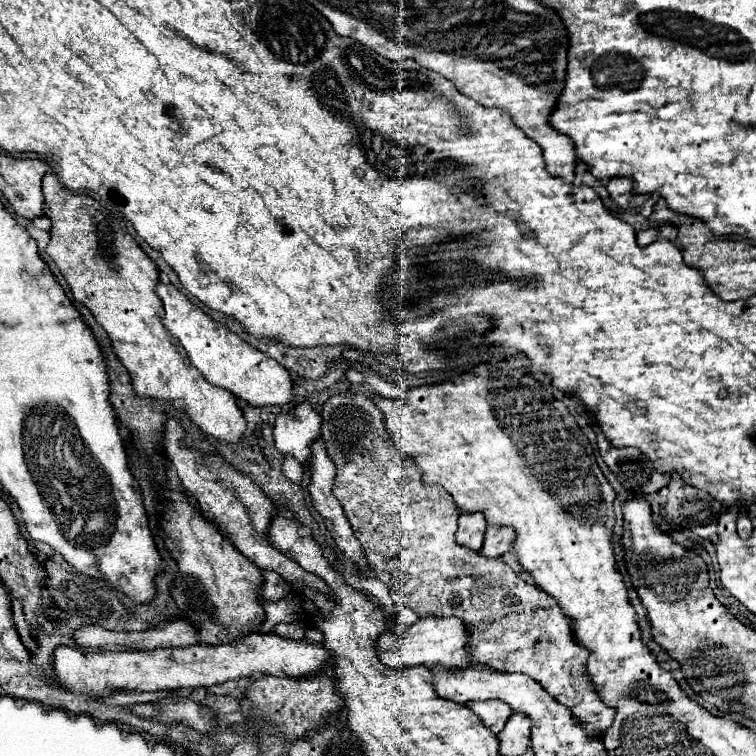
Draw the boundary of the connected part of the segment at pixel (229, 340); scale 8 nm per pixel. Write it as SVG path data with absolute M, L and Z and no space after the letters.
M156 285L156 295L162 299L166 317L164 327L182 343L186 349L190 363L212 383L218 387L228 389L236 397L244 399L250 405L262 407L262 405L286 405L292 399L292 379L288 369L284 369L278 361L264 355L244 339L240 339L236 333L226 329L224 325L216 323L206 315L202 309L198 309L182 291L178 291L174 285Z

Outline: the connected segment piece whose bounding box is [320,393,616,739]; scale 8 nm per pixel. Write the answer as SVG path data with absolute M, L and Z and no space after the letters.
M338 393L338 395L332 395L332 397L322 405L320 415L322 415L322 419L324 419L324 421L322 421L322 439L326 441L328 455L330 455L330 459L336 463L336 469L338 469L338 471L336 471L336 479L334 479L334 495L336 495L338 501L342 503L344 513L346 513L346 517L348 517L352 529L354 529L354 535L356 535L358 541L362 543L364 555L366 555L368 563L370 563L370 565L374 567L374 571L376 571L376 577L388 587L392 601L394 601L398 607L410 607L410 609L416 611L420 617L446 617L446 615L448 615L448 617L452 617L452 615L454 615L454 617L460 617L460 619L468 625L468 629L470 629L470 633L472 633L470 655L472 655L474 661L486 663L488 667L492 667L492 669L496 669L496 671L508 671L508 673L524 673L524 675L530 675L530 677L536 679L558 703L562 703L562 705L566 705L566 707L572 709L572 717L580 721L580 725L584 727L586 733L590 733L590 735L602 739L604 733L606 733L606 729L612 727L612 721L614 721L616 711L614 711L610 705L606 705L606 703L598 697L596 689L592 689L592 681L590 681L588 671L586 671L586 661L588 661L590 651L588 651L584 645L580 645L580 643L576 641L574 631L572 631L572 621L570 621L570 617L558 607L558 603L556 603L548 593L540 591L538 587L524 583L502 559L488 559L488 557L482 557L478 551L468 549L468 547L462 547L462 545L456 543L454 533L456 533L456 529L458 529L458 523L456 523L456 521L458 521L460 509L458 509L456 503L452 501L452 495L450 495L450 493L444 493L444 489L440 489L438 485L426 485L426 483L422 481L420 467L418 467L412 459L408 459L408 457L404 457L404 455L398 453L398 449L392 445L392 439L388 437L388 433L386 433L386 429L384 429L382 411L374 405L374 401L372 401L370 397L366 397L366 395L362 395L362 393Z

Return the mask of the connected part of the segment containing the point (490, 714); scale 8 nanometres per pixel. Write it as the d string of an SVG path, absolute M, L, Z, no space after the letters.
M482 701L482 703L468 703L468 707L482 719L482 723L494 733L498 735L504 725L508 723L508 719L512 717L512 709L508 703L504 701Z

